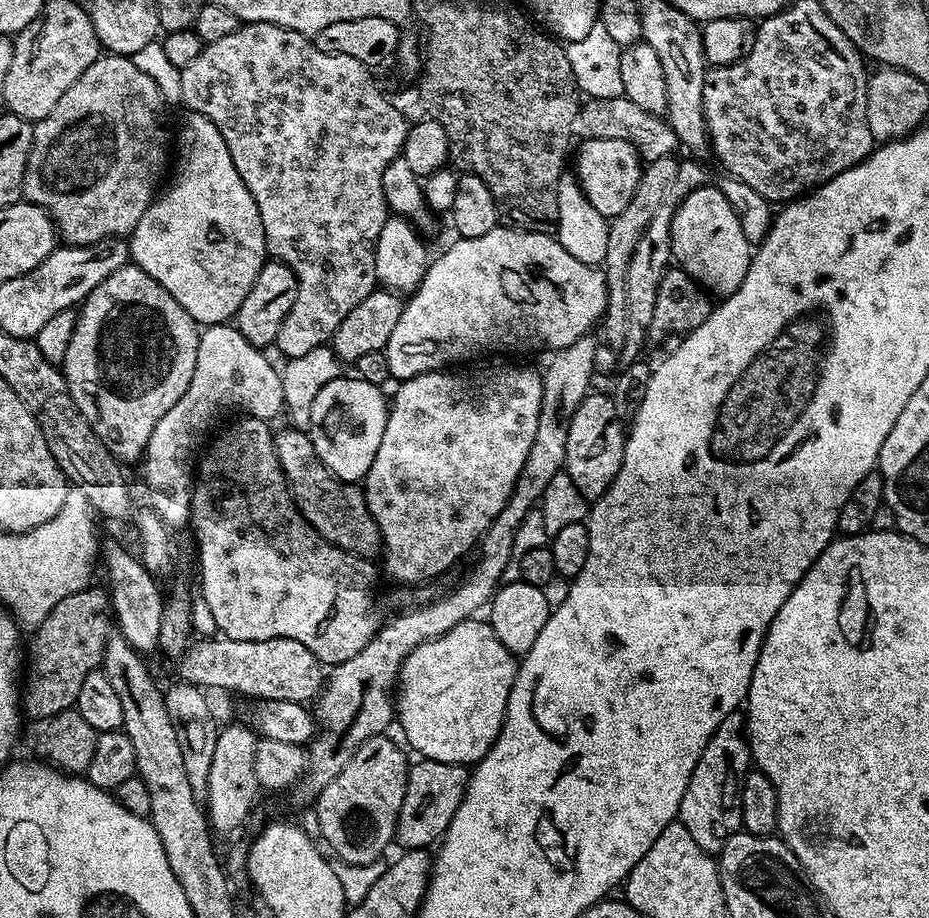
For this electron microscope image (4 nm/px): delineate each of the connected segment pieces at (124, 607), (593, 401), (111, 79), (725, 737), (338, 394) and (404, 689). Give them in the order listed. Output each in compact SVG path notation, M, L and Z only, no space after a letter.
M104 540L102 544L102 568L108 571L106 591L112 602L115 627L122 638L134 651L141 654L159 649L158 630L162 627L162 606L165 593L160 592L161 584L140 565L139 555L127 552L116 540Z
M589 394L574 410L572 421L566 434L566 458L564 468L574 486L588 502L600 499L604 491L612 485L618 470L624 461L624 441L626 428L622 425L622 417L614 410L611 395L595 396Z
M101 54L78 78L78 82L74 82L74 86L70 86L70 90L66 90L66 94L62 94L62 98L58 98L58 106L54 106L54 110L50 110L50 114L46 114L46 118L32 124L32 145L24 171L22 196L27 203L37 204L52 217L59 239L65 245L96 244L111 236L124 238L138 226L138 218L142 218L142 214L146 214L146 210L161 187L160 175L163 174L164 167L167 164L169 167L170 164L170 132L168 136L167 130L164 129L164 111L166 111L166 105L154 79L138 70L131 58L115 54Z
M740 710L731 712L718 726L718 730L714 730L710 742L706 742L706 750L702 750L702 758L698 758L698 766L694 766L694 774L686 786L686 794L682 794L679 823L690 830L690 838L694 838L694 842L698 842L698 846L702 846L702 850L709 854L719 853L726 841L742 828L740 785L750 768L745 736L745 713Z
M348 374L326 382L326 386L318 390L318 398L314 398L314 406L310 406L310 422L306 431L312 440L316 457L332 471L336 479L345 482L363 481L370 470L370 462L374 462L374 454L378 454L378 446L382 443L382 430L386 430L389 407L389 401L379 387L375 388L368 380L351 380Z
M480 618L458 622L458 626L438 638L422 642L404 659L394 692L394 712L408 739L407 747L412 747L417 752L415 755L425 760L475 766L490 750L504 725L504 711L517 667L517 657L498 642L491 624Z

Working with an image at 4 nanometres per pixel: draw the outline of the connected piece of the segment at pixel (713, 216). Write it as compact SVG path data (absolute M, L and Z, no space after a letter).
M699 186L677 206L672 222L671 255L675 263L696 279L701 288L713 297L723 298L734 294L750 270L754 251L746 242L734 206L726 202L719 187Z

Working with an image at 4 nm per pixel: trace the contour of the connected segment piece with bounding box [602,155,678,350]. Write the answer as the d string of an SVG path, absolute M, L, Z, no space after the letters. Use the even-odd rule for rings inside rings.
M675 155L666 158L654 158L643 165L638 190L634 190L634 198L622 210L622 214L611 217L608 220L608 237L606 238L606 258L602 265L604 281L608 287L608 305L604 311L602 329L607 347L619 350L623 346L626 338L626 274L627 267L630 265L631 254L634 253L634 246L637 245L639 238L650 223L650 218L654 215L662 201L667 187L673 182L677 157Z

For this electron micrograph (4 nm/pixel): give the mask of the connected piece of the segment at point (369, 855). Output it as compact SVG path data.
M381 734L362 742L350 762L346 762L342 774L315 797L316 824L337 861L372 864L385 855L388 843L393 843L410 764L404 761L405 749L388 738Z

